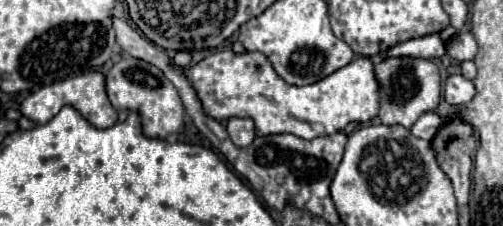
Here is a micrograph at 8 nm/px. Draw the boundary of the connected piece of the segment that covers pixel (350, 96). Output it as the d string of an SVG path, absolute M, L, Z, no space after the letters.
M219 51L215 55L209 55L201 63L185 69L185 75L191 79L199 101L209 111L213 119L229 119L229 117L251 117L255 121L257 135L273 135L273 133L293 133L301 139L315 139L319 135L331 135L339 129L345 129L351 121L367 123L379 115L379 81L375 77L375 63L367 57L353 59L349 65L341 67L339 71L331 73L327 79L321 79L319 83L307 85L307 87L291 87L275 75L275 69L271 67L269 59L259 53L241 53L235 55L233 51Z

